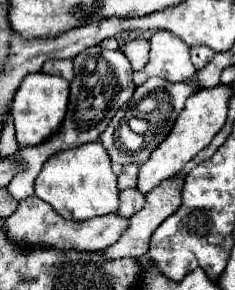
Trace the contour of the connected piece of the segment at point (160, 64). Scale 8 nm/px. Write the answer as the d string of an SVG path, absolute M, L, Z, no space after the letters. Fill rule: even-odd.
M155 31L149 39L151 55L149 63L133 73L135 85L143 85L149 77L163 77L169 81L191 81L195 67L189 59L189 45L181 43L167 31Z

